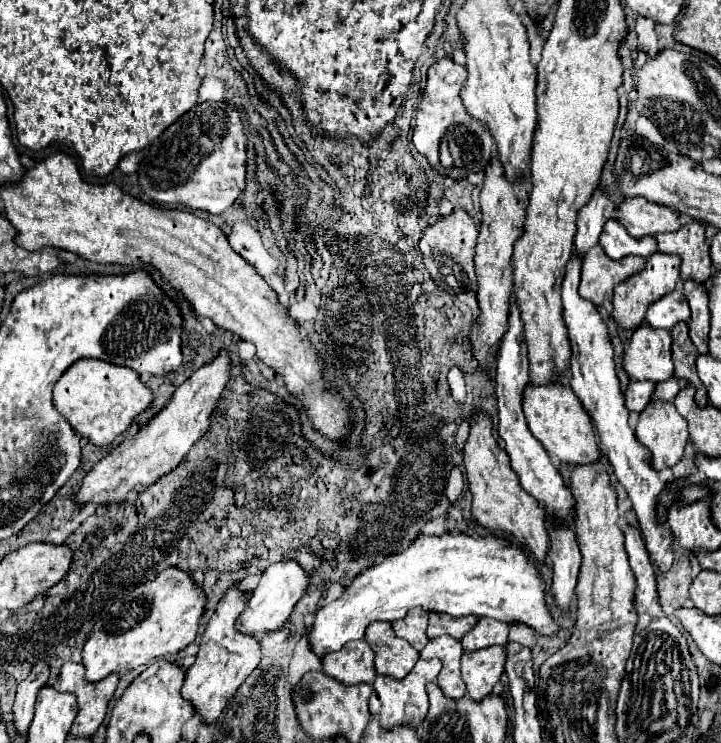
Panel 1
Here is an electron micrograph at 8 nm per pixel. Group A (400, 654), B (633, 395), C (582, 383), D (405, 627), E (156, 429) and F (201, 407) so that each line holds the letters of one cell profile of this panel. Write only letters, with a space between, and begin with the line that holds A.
A
B
C
D
E F

